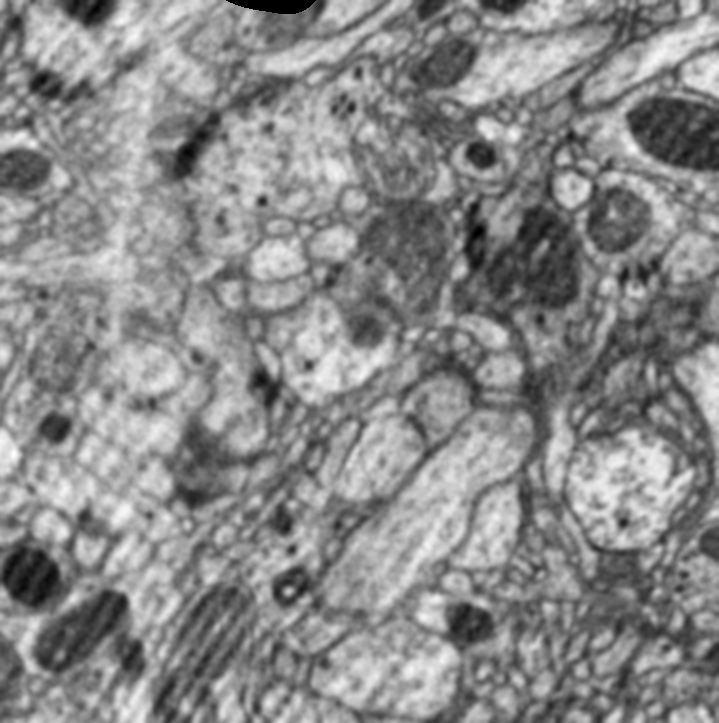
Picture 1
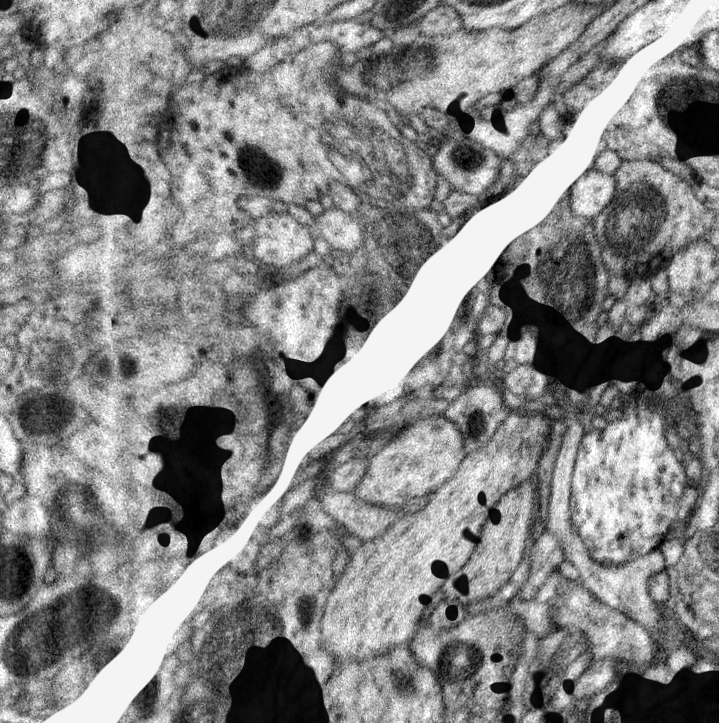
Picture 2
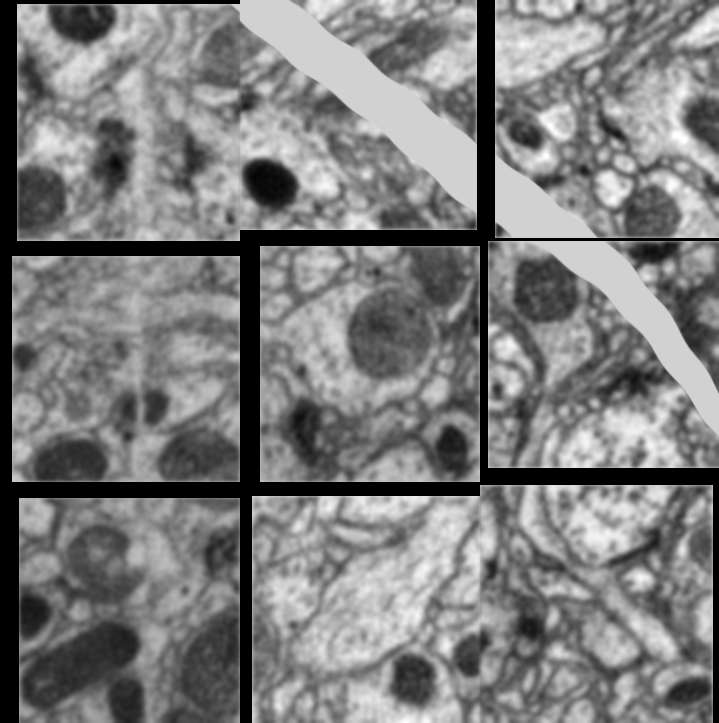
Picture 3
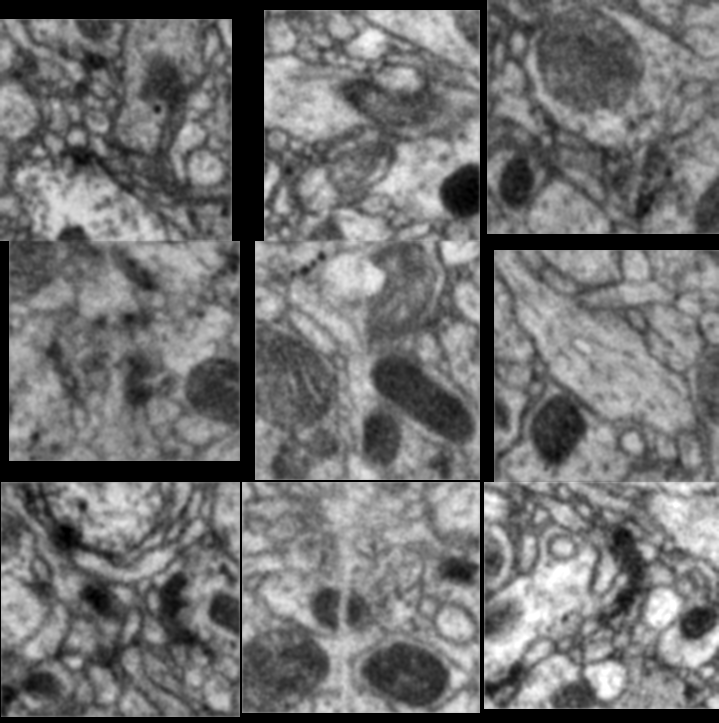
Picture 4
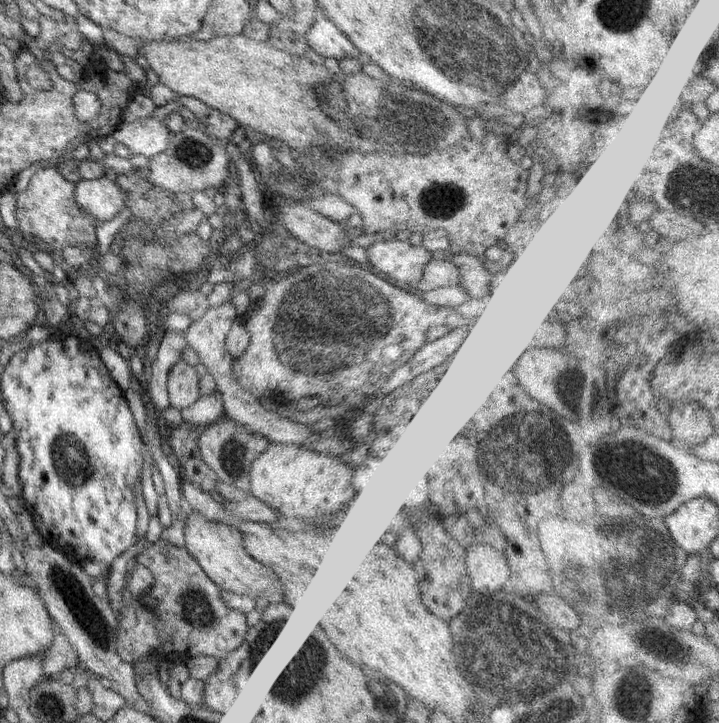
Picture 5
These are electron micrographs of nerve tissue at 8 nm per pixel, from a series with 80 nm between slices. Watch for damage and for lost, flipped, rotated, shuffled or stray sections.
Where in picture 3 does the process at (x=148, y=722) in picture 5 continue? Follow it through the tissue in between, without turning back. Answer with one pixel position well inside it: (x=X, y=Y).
(x=581, y=716)

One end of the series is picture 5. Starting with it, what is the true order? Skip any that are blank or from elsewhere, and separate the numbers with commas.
5, 4, 3, 2, 1

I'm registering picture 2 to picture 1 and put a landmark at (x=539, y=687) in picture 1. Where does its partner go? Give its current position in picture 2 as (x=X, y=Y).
(x=526, y=721)

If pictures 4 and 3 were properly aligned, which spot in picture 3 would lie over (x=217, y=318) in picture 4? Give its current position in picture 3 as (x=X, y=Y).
(x=43, y=127)

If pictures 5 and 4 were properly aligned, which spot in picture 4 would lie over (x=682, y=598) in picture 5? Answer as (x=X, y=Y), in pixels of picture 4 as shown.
(x=436, y=335)

